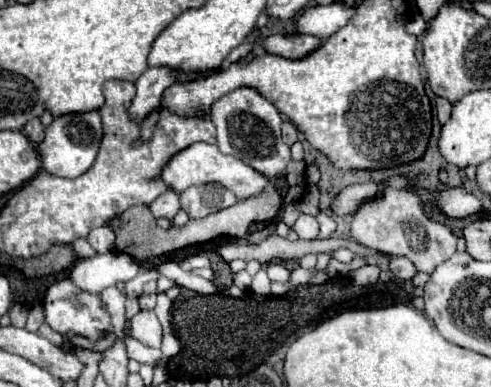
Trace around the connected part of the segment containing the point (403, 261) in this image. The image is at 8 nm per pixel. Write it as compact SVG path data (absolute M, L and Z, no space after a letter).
M391 258L389 268L399 280L411 280L417 274L417 268L409 258Z

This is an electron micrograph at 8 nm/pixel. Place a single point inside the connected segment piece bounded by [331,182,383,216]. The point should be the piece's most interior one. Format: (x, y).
(347, 201)

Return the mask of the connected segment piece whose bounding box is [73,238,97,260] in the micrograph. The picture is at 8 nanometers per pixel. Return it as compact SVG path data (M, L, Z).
M77 238L75 242L73 242L73 248L77 250L77 254L79 254L79 258L93 258L97 252L89 246L89 242L85 240L85 238Z

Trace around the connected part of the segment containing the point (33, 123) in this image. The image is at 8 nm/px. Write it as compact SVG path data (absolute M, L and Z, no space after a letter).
M33 118L33 120L29 120L27 124L25 124L25 134L27 134L27 138L33 142L33 144L37 144L37 142L41 142L43 140L43 124L39 122L39 118Z

